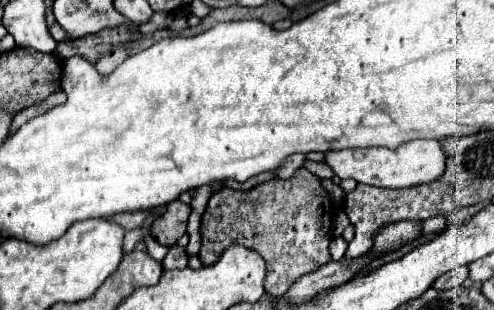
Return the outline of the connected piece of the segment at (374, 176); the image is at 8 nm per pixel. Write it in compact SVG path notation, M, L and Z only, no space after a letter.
M411 140L397 150L389 148L357 148L327 152L325 162L339 178L353 178L361 184L379 188L409 188L429 184L445 172L445 146L441 140Z

